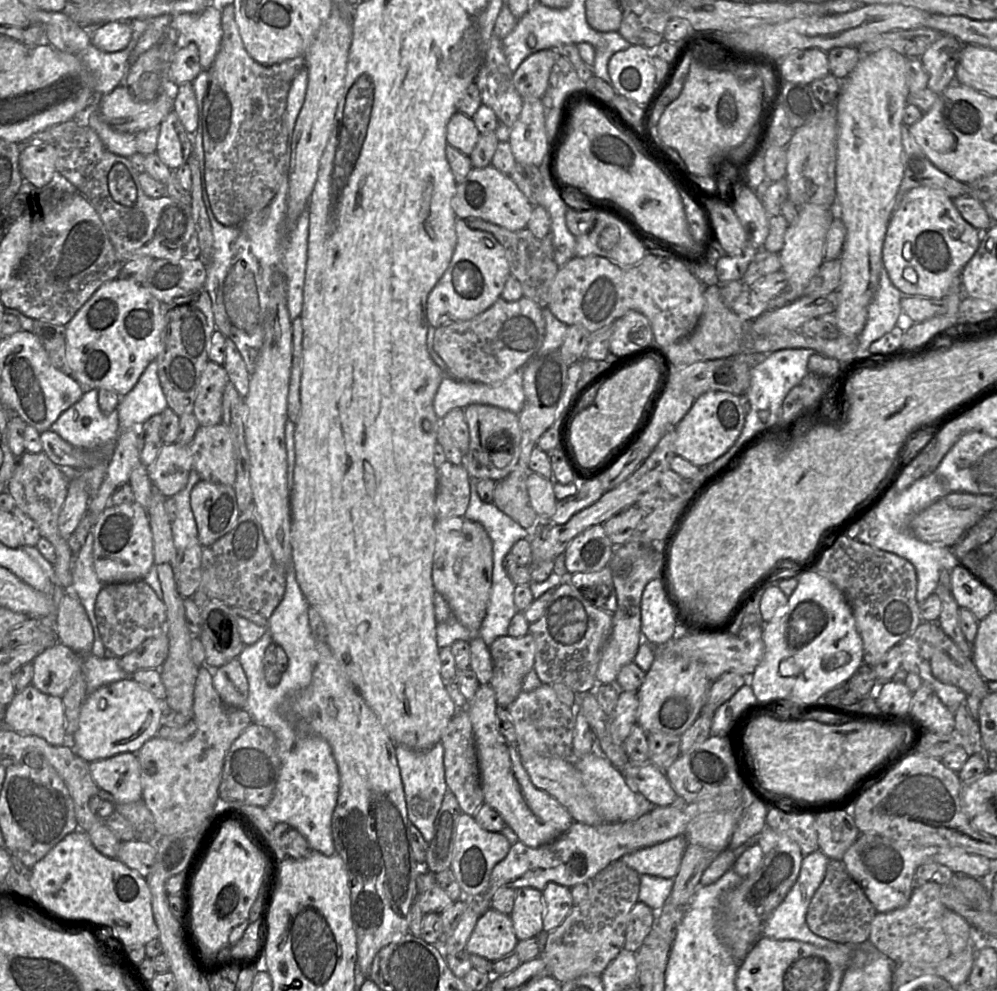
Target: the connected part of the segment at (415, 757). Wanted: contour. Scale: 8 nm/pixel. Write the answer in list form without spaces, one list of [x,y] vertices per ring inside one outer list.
[[[440,741],[425,751],[416,751],[404,745],[396,745],[395,752],[405,794],[408,819],[429,843],[434,837],[434,822],[448,789],[445,780],[443,744]]]

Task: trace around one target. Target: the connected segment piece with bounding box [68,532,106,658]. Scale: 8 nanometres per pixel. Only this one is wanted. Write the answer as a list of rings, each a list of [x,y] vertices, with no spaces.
[[[89,533],[79,553],[74,557],[71,566],[72,583],[70,592],[75,594],[82,603],[90,620],[94,641],[91,654],[105,657],[105,647],[100,638],[97,620],[95,616],[95,602],[98,593],[104,584],[98,579],[93,565],[93,533]]]

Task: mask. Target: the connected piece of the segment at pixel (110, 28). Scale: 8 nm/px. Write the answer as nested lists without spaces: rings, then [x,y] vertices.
[[[112,21],[94,27],[90,31],[93,46],[104,52],[124,50],[132,38],[132,26],[128,21]]]

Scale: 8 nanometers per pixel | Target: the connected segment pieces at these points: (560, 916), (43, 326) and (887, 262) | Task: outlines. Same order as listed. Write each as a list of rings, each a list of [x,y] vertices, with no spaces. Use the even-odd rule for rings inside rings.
[[[550,882],[542,891],[542,896],[545,905],[543,931],[551,932],[564,921],[574,906],[571,889]]]
[[[34,320],[32,333],[41,342],[52,366],[71,376],[71,369],[66,360],[65,326],[43,320]]]
[[[928,186],[913,188],[905,194],[889,221],[882,248],[883,265],[890,281],[903,296],[942,300],[952,282],[961,276],[964,267],[976,253],[981,235],[962,217],[953,199],[941,189]]]

